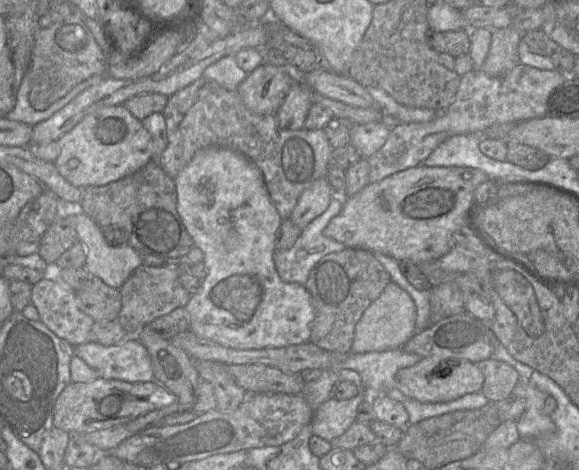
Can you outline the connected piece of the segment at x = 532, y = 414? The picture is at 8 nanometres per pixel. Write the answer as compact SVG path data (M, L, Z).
M523 379L513 389L512 398L523 398L526 401L525 412L517 421L517 428L522 438L535 439L537 431L549 433L552 426L557 429L551 416L543 413L547 396L548 394Z

